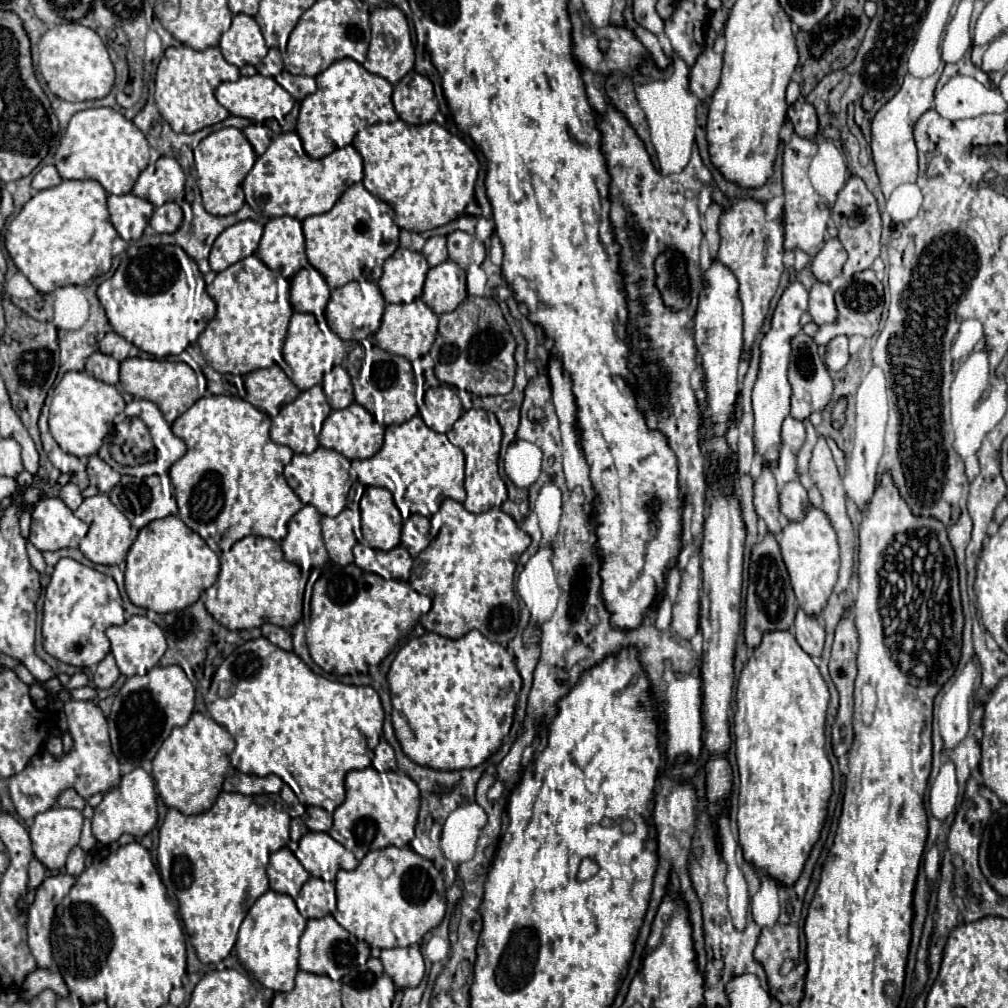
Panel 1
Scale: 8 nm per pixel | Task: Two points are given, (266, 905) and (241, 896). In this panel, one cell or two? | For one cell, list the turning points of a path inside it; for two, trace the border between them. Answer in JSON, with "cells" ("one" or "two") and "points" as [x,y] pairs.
{"cells":"two","points":[[234,952],[239,928],[247,912],[270,889]]}

